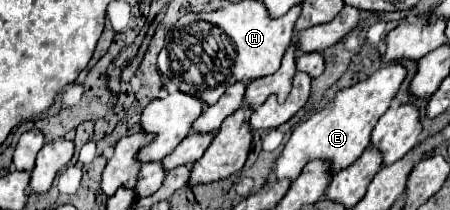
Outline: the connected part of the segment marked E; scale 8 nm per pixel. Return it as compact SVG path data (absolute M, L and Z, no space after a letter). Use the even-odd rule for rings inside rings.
M387 64L379 68L375 74L371 74L367 80L357 82L355 86L337 92L333 108L323 108L315 112L313 116L309 116L303 124L299 124L293 130L291 138L283 146L283 152L273 162L273 168L271 168L273 176L277 180L281 178L293 180L299 176L303 166L315 158L329 162L331 176L341 172L349 164L353 164L363 154L363 150L369 146L371 130L375 128L377 120L387 112L403 78L405 78L405 68L401 64Z

